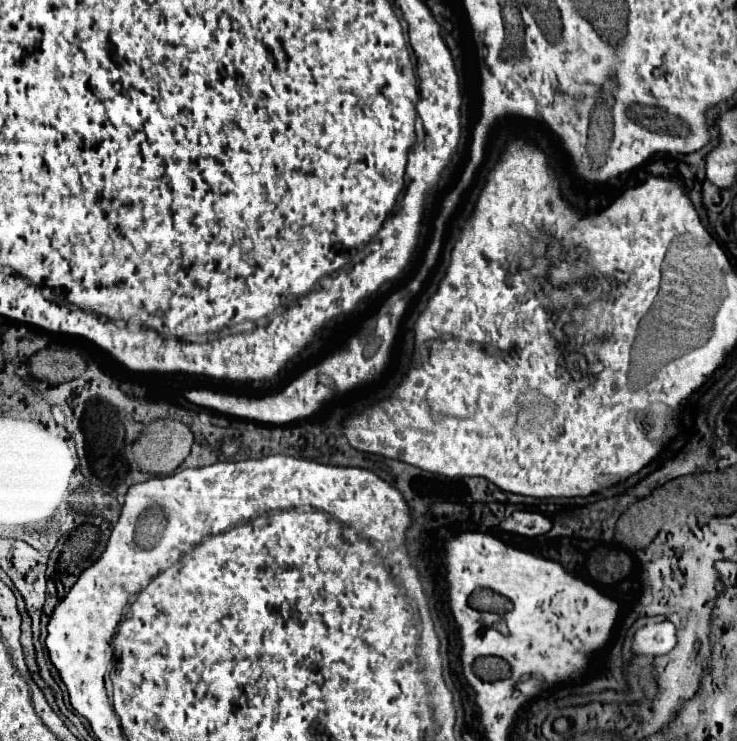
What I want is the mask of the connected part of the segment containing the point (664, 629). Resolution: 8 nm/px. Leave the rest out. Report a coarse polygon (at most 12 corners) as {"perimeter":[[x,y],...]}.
{"perimeter":[[670,621],[640,627],[634,655],[664,655],[676,645]]}

